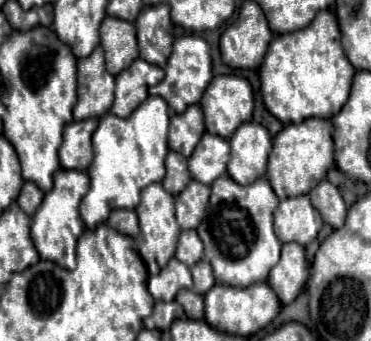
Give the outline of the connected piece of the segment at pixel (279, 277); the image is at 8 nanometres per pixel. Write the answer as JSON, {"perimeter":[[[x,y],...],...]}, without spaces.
{"perimeter":[[[297,242],[283,244],[281,260],[269,272],[269,286],[283,304],[291,304],[309,278],[305,248]]]}

